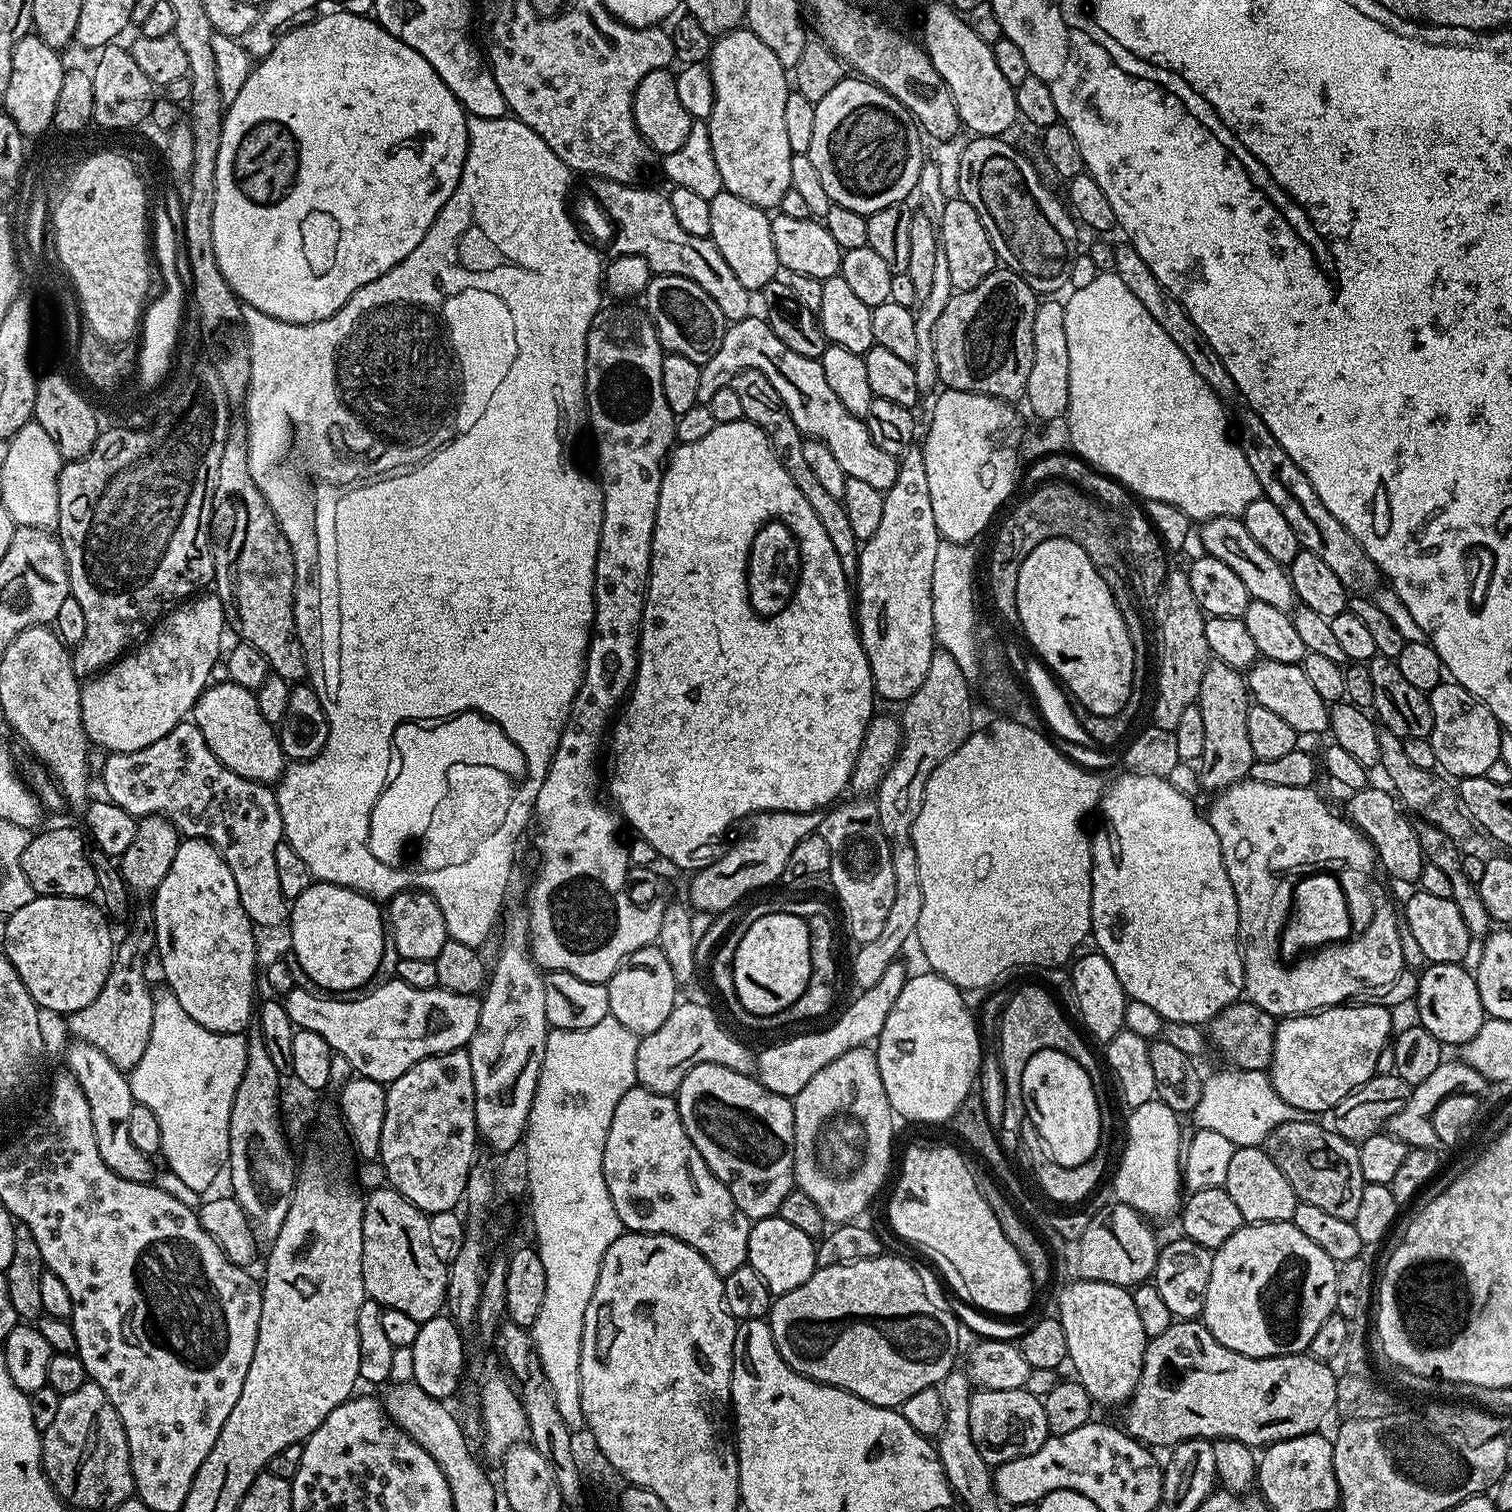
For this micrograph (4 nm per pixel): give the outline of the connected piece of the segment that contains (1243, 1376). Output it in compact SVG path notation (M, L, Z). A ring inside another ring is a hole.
M1199 1319L1181 1320L1174 1322L1170 1326L1170 1330L1166 1330L1166 1334L1158 1334L1151 1337L1144 1351L1144 1361L1142 1362L1142 1374L1138 1378L1138 1386L1134 1390L1134 1394L1128 1400L1126 1407L1123 1409L1124 1421L1123 1427L1129 1436L1133 1436L1135 1440L1140 1441L1145 1446L1151 1446L1153 1449L1163 1450L1171 1449L1177 1444L1186 1442L1187 1440L1237 1440L1253 1450L1263 1449L1269 1444L1285 1440L1286 1438L1298 1438L1307 1432L1315 1432L1319 1426L1322 1417L1325 1416L1326 1410L1337 1407L1338 1404L1338 1376L1334 1371L1333 1365L1321 1360L1315 1360L1313 1356L1309 1356L1302 1352L1294 1354L1286 1354L1285 1356L1267 1356L1266 1358L1254 1358L1246 1354L1238 1354L1234 1350L1230 1350L1226 1346L1222 1346L1222 1342L1218 1342L1214 1338L1214 1334L1210 1334L1210 1330Z

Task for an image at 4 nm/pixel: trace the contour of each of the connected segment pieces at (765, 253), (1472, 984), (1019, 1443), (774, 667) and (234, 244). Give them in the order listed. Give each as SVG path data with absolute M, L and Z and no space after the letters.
M722 191L708 201L710 206L711 239L718 246L722 258L734 270L742 286L750 290L762 290L781 271L778 254L774 250L774 234L769 213L734 194Z
M1428 964L1419 973L1420 981L1416 987L1415 1019L1434 1038L1438 1038L1441 1045L1456 1044L1462 1046L1482 1030L1486 1013L1482 1006L1482 997L1478 994L1476 977L1471 971L1459 964Z
M1025 1387L1014 1390L986 1390L973 1391L970 1398L970 1434L974 1434L974 1446L978 1446L978 1454L982 1454L989 1466L999 1466L1022 1458L1026 1454L1034 1454L1042 1442L1046 1442L1050 1435L1046 1422L1046 1410L1041 1397L1028 1393Z
M742 419L716 424L714 430L710 430L710 434L698 442L676 444L666 461L658 494L648 596L644 600L644 617L640 623L636 679L632 681L622 708L624 716L617 715L610 728L612 768L616 773L608 780L608 792L623 823L627 827L629 824L637 837L650 842L661 861L669 860L674 867L685 868L688 874L695 874L701 868L710 866L726 851L724 835L735 820L743 821L757 812L815 812L827 809L841 799L840 794L849 787L852 773L856 771L856 759L864 744L864 732L874 715L872 700L874 689L870 662L860 644L858 625L854 619L850 577L842 570L834 542L830 542L826 530L822 530L818 514L814 514L810 502L806 502L802 490L798 490L794 478L790 478L786 466L772 449L768 435L749 420Z
M330 12L317 15L316 19L307 21L284 35L274 46L272 53L263 57L253 67L252 72L246 78L246 86L242 86L242 90L238 90L238 98L234 98L227 105L222 134L220 135L220 145L218 146L216 193L214 194L214 255L218 257L218 270L222 270L226 282L234 290L236 297L253 313L278 318L282 322L290 322L291 324L309 324L330 318L335 312L342 310L342 306L346 306L348 299L358 290L362 290L362 286L374 282L374 278L382 278L382 274L386 274L386 270L398 266L398 262L402 262L402 258L406 258L406 254L410 254L410 250L414 250L414 246L418 246L418 242L422 242L422 238L426 238L426 230L430 230L430 226L438 218L442 206L446 206L450 194L454 194L467 157L468 116L458 102L458 98L450 90L450 86L446 86L446 82L442 82L442 78L438 78L434 66L430 66L430 62L426 62L426 58L422 58L422 54L418 54L418 50L414 50L410 46L406 46L406 42L394 38L394 34L387 32L381 24L376 23L375 19L368 16L355 16L349 12Z

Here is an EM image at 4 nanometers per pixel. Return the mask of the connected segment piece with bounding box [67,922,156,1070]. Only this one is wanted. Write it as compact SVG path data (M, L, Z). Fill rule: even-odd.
M136 924L132 930L119 937L111 955L110 974L94 1002L67 1017L68 1028L75 1039L90 1046L98 1046L114 1066L130 1070L146 1052L150 1030L154 1024L154 992L148 989L148 955L153 955L156 931L149 924Z

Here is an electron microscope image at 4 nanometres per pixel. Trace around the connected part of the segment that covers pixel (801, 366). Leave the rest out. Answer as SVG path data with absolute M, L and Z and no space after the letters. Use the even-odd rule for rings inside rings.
M749 314L741 320L733 320L724 329L722 346L710 358L710 362L700 365L698 378L698 401L708 404L718 390L729 387L732 379L739 372L758 370L766 374L770 386L778 390L778 398L786 406L790 418L794 418L794 426L798 426L801 436L813 440L821 440L830 446L830 454L838 461L838 466L848 476L870 482L874 490L885 493L894 486L898 478L901 461L895 456L886 454L880 449L868 432L867 423L861 417L850 414L842 402L834 394L830 382L826 382L826 370L822 370L819 359L806 358L798 354L798 350L790 350L778 334L768 325L763 315Z

